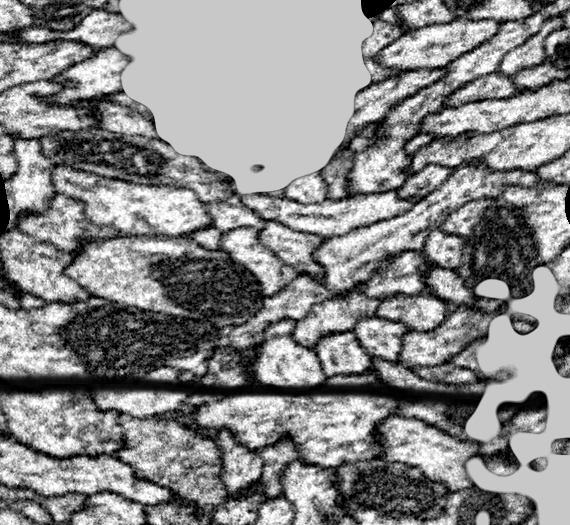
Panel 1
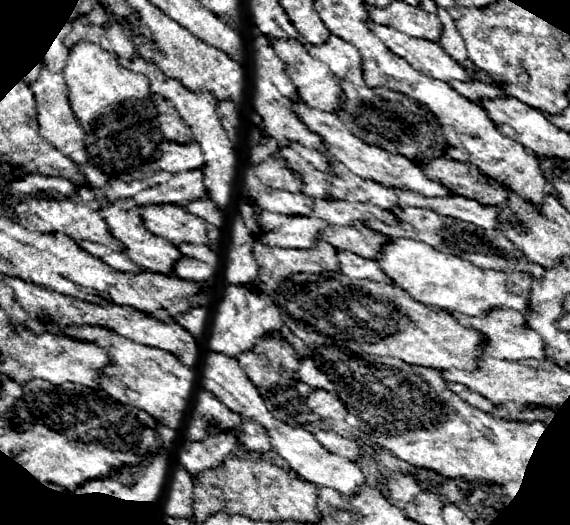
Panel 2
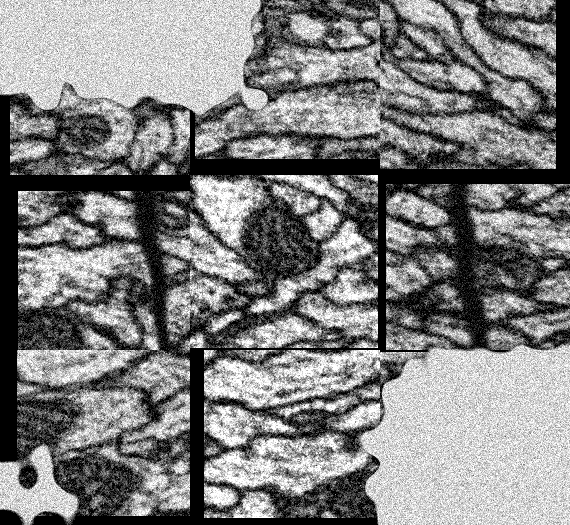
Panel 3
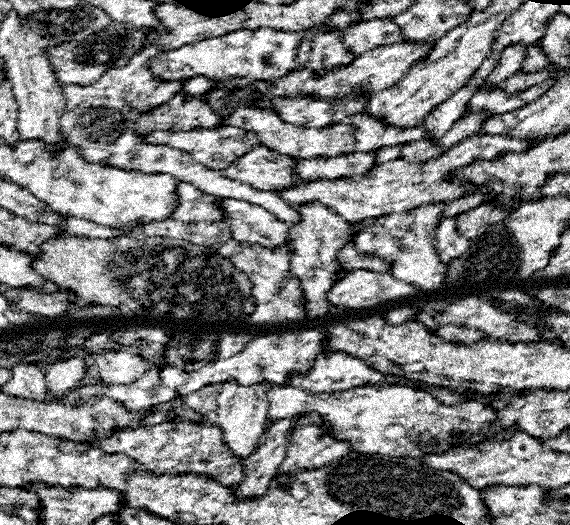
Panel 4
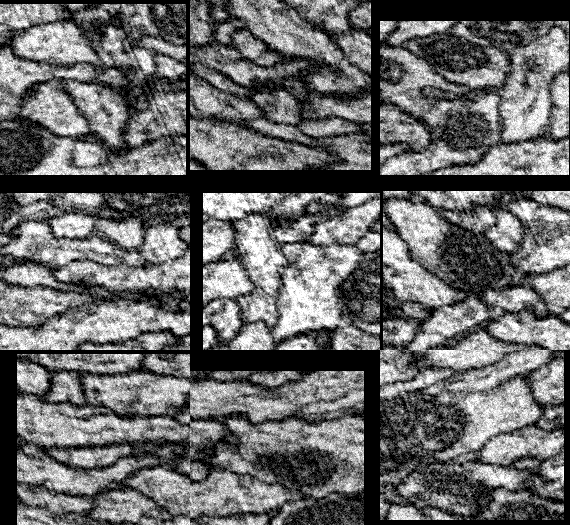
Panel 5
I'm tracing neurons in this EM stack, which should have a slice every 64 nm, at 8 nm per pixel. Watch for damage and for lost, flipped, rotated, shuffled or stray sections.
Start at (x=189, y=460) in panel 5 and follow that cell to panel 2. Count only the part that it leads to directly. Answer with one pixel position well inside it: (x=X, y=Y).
(x=463, y=178)

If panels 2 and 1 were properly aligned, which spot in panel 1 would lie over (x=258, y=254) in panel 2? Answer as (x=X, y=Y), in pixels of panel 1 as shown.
(x=290, y=274)

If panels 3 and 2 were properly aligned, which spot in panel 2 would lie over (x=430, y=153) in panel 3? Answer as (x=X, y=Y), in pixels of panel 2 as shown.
(x=156, y=60)

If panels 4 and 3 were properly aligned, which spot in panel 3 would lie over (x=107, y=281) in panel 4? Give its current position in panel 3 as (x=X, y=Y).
(x=90, y=428)

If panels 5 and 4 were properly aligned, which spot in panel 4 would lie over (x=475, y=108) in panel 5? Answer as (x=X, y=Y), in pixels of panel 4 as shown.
(x=93, y=101)

